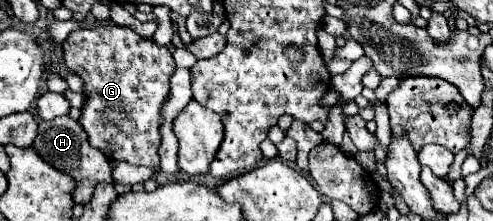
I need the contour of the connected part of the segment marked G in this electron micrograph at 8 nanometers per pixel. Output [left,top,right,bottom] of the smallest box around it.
[65,27,175,171]

